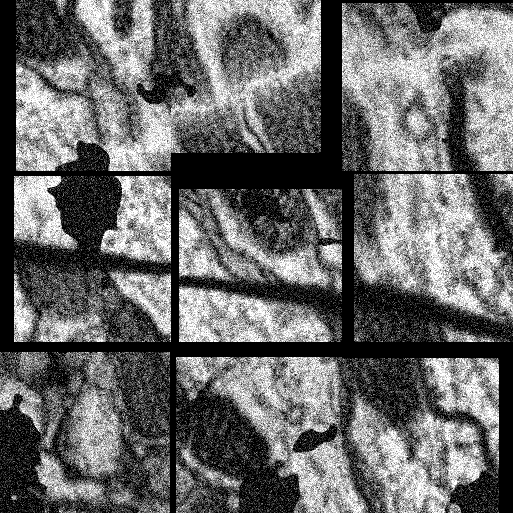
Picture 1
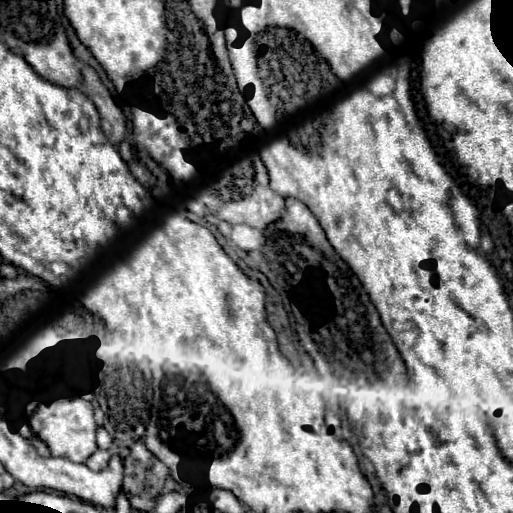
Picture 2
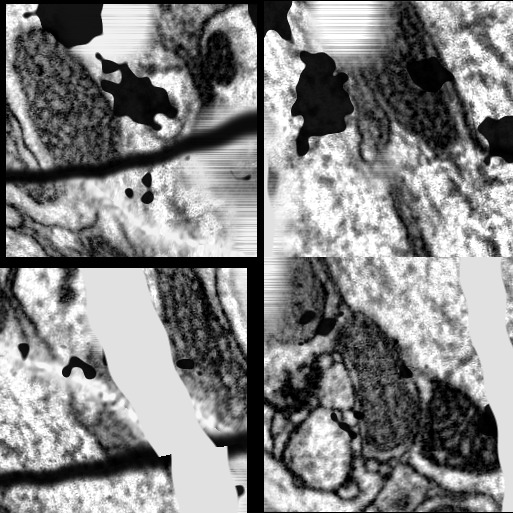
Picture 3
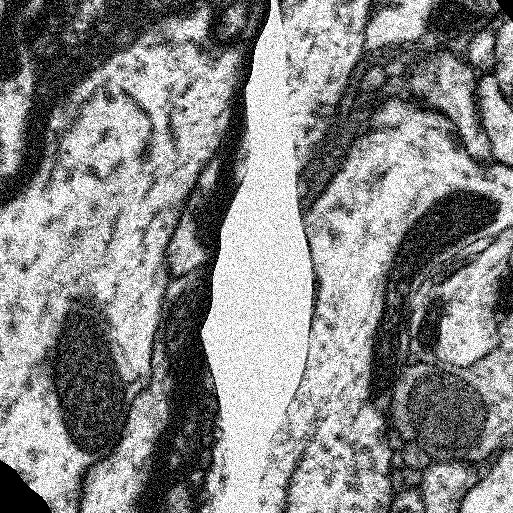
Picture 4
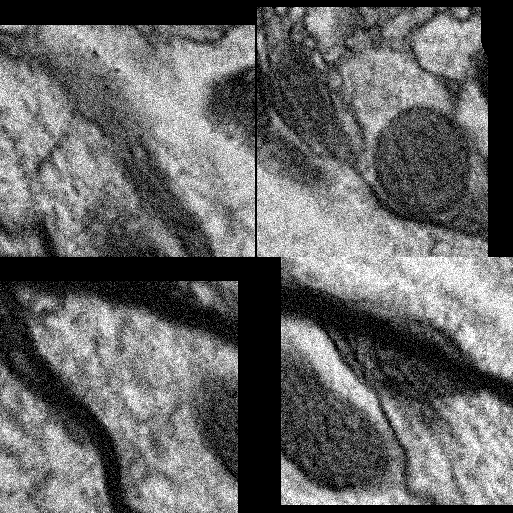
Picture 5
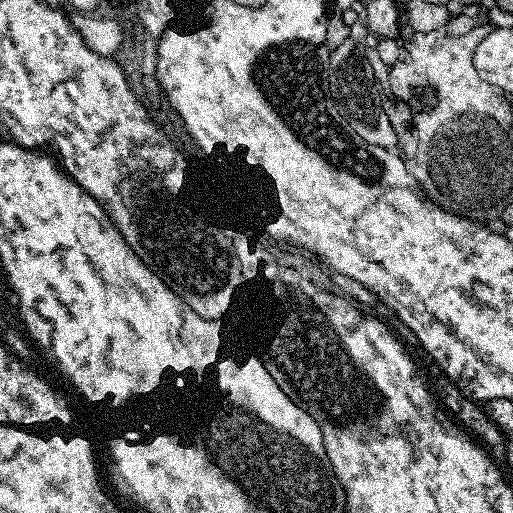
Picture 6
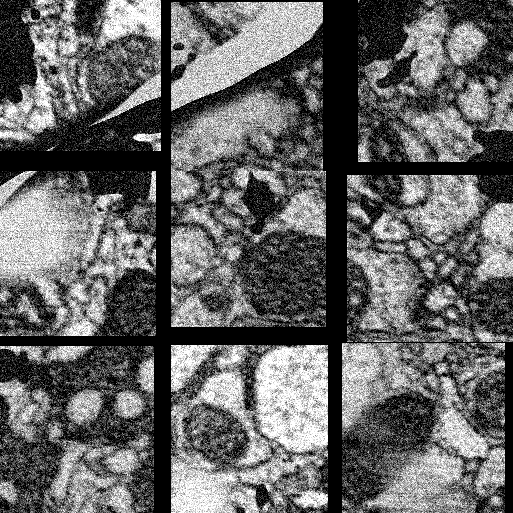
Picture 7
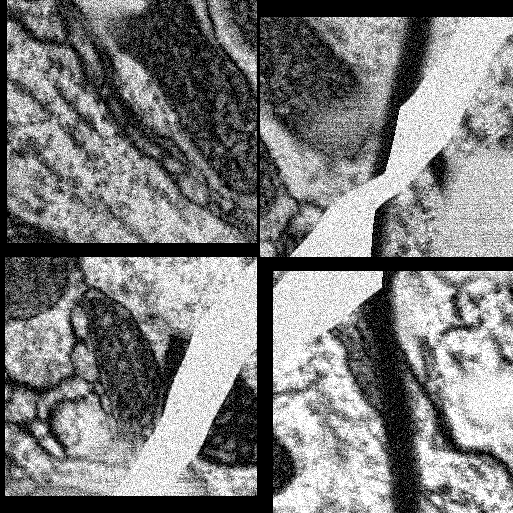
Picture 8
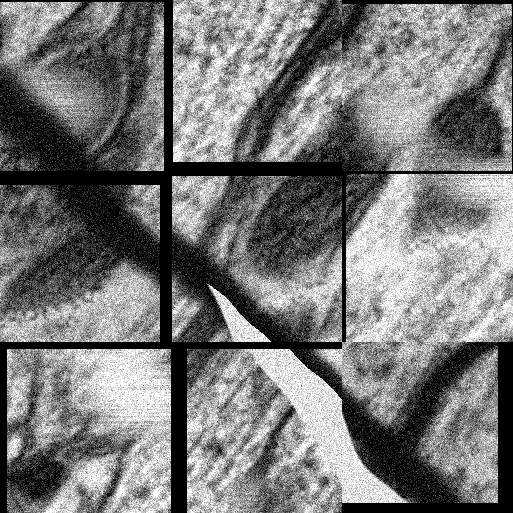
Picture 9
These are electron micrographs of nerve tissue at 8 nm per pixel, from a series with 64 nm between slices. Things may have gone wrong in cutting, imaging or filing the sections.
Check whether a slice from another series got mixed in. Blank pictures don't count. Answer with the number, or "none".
7

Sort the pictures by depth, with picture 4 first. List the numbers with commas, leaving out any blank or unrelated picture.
4, 9, 6, 5, 8, 2, 3, 1

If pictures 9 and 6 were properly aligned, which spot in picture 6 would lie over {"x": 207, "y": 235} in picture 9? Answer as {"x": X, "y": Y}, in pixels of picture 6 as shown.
{"x": 309, "y": 249}

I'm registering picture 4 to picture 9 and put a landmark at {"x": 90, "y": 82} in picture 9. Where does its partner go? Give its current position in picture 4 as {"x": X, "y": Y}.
{"x": 430, "y": 432}

